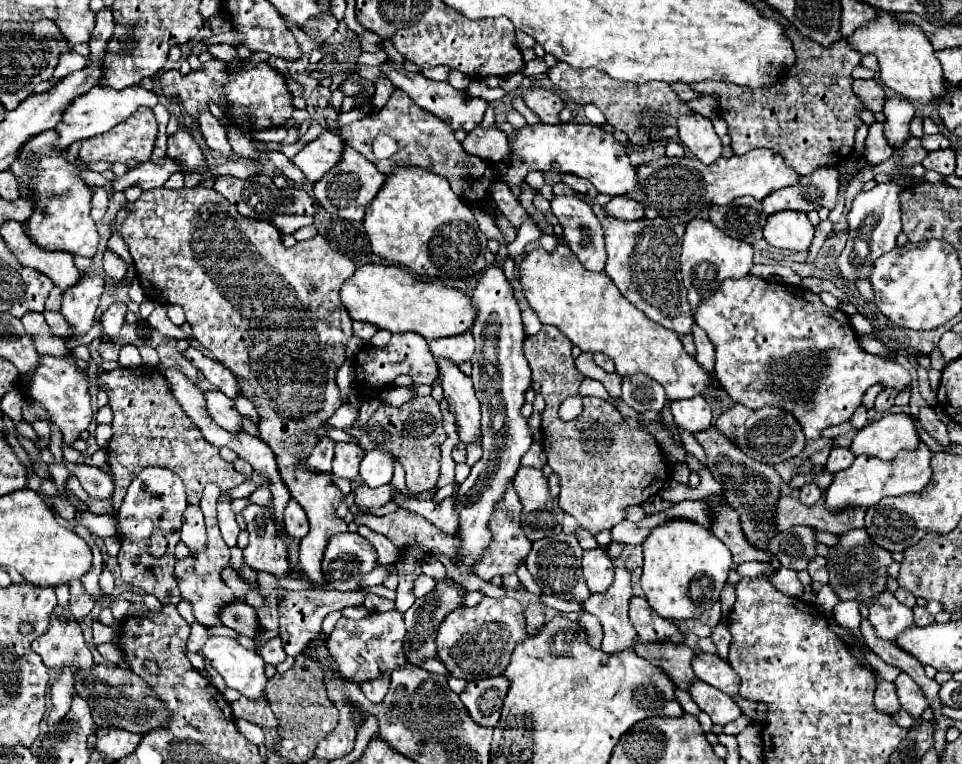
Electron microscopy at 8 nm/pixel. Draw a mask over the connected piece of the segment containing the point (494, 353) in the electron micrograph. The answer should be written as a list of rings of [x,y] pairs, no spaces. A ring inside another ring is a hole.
[[[498,263],[488,265],[472,293],[472,301],[478,307],[478,317],[472,329],[472,335],[476,339],[476,351],[472,355],[472,383],[476,389],[476,397],[482,405],[482,449],[484,449],[484,457],[472,467],[470,477],[458,485],[456,491],[456,511],[460,513],[460,551],[458,551],[458,569],[462,571],[472,571],[472,565],[484,555],[488,543],[490,543],[490,529],[488,529],[488,519],[494,511],[494,503],[502,497],[506,483],[516,475],[518,467],[520,467],[520,459],[522,455],[528,451],[530,443],[532,443],[532,433],[530,427],[526,423],[526,417],[522,417],[520,409],[524,405],[524,393],[530,389],[530,367],[528,361],[524,359],[522,353],[522,341],[526,339],[524,335],[524,327],[522,327],[522,319],[520,319],[520,307],[516,303],[512,285],[508,281],[508,277],[504,275],[502,267]]]

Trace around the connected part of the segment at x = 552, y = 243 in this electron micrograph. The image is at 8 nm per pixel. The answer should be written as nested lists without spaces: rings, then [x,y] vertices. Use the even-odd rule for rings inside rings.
[[[542,233],[542,239],[536,239],[536,241],[532,241],[530,245],[526,245],[526,253],[532,251],[534,247],[544,247],[546,251],[552,251],[552,247],[556,247],[556,245],[558,245],[558,241],[556,241],[554,235],[546,235],[546,233]]]

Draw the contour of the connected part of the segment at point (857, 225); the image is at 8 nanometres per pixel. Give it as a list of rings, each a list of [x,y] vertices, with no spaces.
[[[890,181],[878,183],[870,191],[860,191],[848,213],[848,243],[838,257],[838,271],[844,281],[854,283],[858,279],[868,279],[868,273],[874,269],[874,261],[896,247],[896,237],[902,229],[900,225],[900,191],[904,187]]]

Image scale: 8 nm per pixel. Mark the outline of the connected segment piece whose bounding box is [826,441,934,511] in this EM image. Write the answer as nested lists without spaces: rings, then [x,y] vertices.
[[[922,441],[918,443],[916,451],[900,451],[900,455],[896,455],[892,461],[880,461],[870,455],[860,455],[848,469],[834,473],[832,485],[826,489],[826,507],[830,511],[842,511],[846,507],[872,507],[882,497],[922,491],[932,477],[932,455],[934,453]]]

